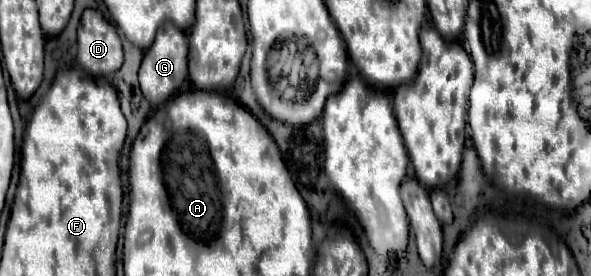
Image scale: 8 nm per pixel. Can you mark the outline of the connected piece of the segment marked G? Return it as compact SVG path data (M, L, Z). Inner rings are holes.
M164 22L160 26L160 30L156 32L154 44L146 50L140 72L138 72L138 82L140 82L140 90L144 94L144 98L152 104L152 106L160 106L164 104L168 98L176 96L182 82L186 80L188 68L186 68L186 54L188 54L188 40L186 34L182 30L178 30L176 26L172 26L172 22Z

